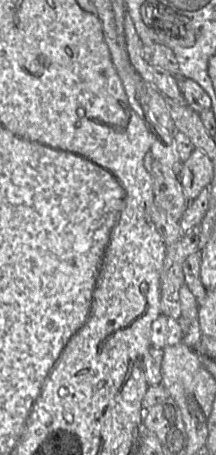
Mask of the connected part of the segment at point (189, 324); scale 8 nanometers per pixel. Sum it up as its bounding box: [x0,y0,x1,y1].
[178,284,200,353]

